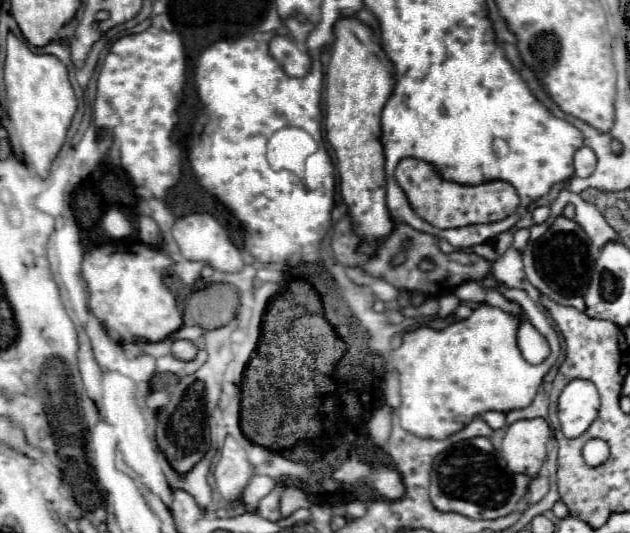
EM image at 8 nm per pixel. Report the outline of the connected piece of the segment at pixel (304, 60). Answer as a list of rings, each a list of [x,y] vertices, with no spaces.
[[[273,36],[269,54],[283,66],[287,76],[305,76],[311,70],[311,56],[287,36]]]

